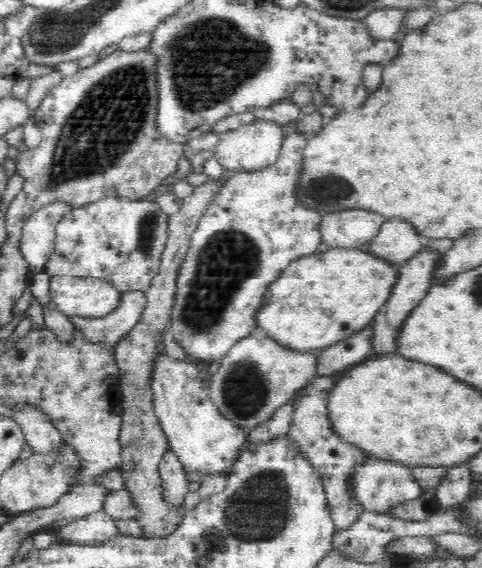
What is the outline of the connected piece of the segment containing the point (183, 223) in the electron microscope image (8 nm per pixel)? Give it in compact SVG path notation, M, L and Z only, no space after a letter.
M224 172L217 180L207 180L199 187L195 187L189 196L181 199L181 206L175 214L168 216L168 239L161 260L160 273L150 282L146 293L146 305L136 322L115 343L115 354L118 368L118 384L121 390L122 424L118 434L121 447L120 471L122 485L129 493L130 501L136 513L134 519L141 529L140 538L161 540L174 534L183 521L186 510L183 505L177 505L165 500L162 480L158 471L163 452L167 450L168 440L159 425L153 405L152 376L153 366L164 350L163 338L170 332L171 316L176 296L176 282L179 268L191 242L193 231L197 228L198 218L201 216L208 200L219 190Z

